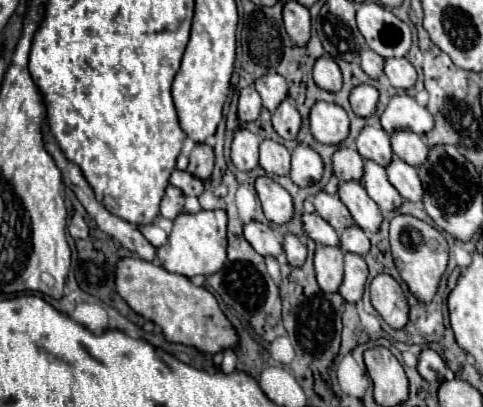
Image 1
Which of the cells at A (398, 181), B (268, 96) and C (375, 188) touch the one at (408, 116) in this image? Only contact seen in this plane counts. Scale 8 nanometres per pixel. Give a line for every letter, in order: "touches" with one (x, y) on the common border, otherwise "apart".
A: apart
B: apart
C: apart

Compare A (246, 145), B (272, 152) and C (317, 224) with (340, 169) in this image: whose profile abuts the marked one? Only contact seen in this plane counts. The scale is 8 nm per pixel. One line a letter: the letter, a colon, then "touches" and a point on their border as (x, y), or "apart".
A: apart
B: apart
C: apart

